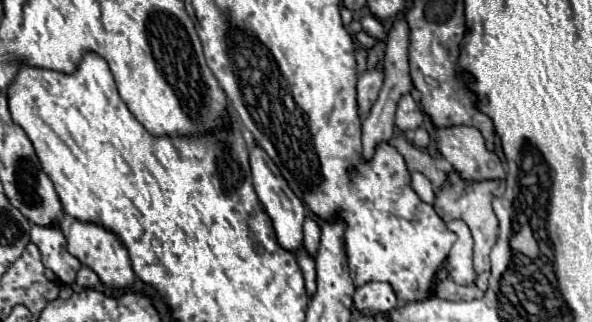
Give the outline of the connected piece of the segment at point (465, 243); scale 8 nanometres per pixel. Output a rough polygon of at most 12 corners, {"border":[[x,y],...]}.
{"border":[[461,220],[447,222],[457,242],[447,256],[447,278],[473,286],[471,232]]}

